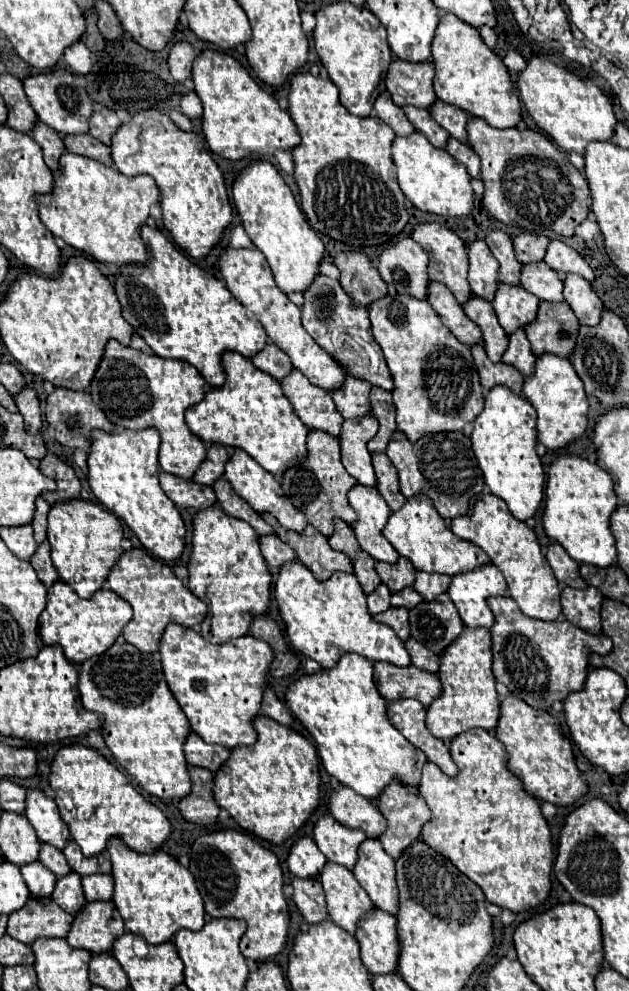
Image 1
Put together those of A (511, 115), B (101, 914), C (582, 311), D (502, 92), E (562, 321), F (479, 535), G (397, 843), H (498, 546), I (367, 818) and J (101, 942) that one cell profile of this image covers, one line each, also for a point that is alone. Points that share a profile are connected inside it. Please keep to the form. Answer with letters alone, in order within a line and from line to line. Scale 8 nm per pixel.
A D
B J
C
E
F H
G
I

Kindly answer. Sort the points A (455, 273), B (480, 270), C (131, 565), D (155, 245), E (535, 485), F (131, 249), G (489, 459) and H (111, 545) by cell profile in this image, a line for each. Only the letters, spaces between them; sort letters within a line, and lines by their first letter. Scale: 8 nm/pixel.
A
B
C
D
E G
F
H

